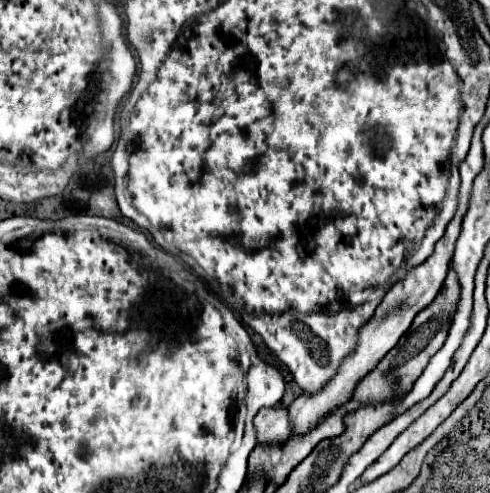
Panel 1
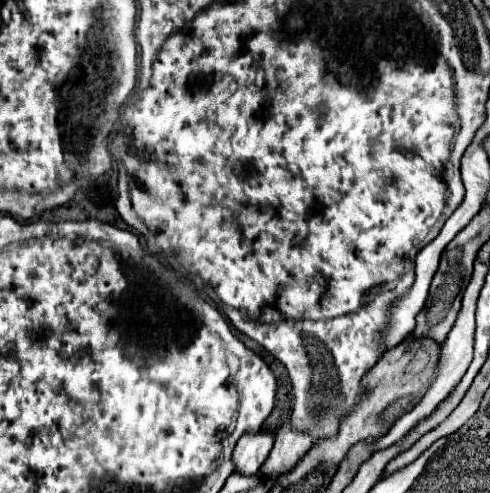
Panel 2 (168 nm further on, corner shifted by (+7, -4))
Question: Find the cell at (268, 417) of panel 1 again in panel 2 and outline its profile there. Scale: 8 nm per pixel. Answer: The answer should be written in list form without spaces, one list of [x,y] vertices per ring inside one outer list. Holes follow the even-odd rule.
[[[259,431],[259,433],[245,433],[233,451],[233,461],[235,461],[235,471],[243,475],[253,475],[261,469],[265,459],[269,457],[269,451],[275,443],[275,437],[269,431]]]

